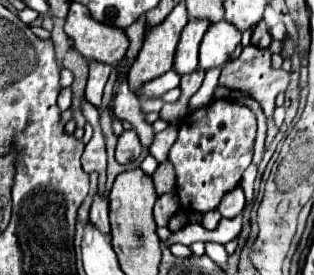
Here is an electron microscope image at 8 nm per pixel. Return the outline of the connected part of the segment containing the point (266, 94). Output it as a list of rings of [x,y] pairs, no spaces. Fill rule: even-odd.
[[[245,46],[241,56],[233,62],[227,62],[221,68],[221,78],[219,78],[221,86],[227,86],[231,90],[247,90],[253,94],[253,98],[261,104],[265,118],[267,118],[267,138],[265,138],[265,148],[269,148],[271,140],[277,136],[279,128],[273,124],[273,110],[275,110],[275,98],[277,94],[285,92],[289,86],[289,74],[285,70],[273,70],[271,68],[271,52],[269,50],[261,50],[257,46]]]

